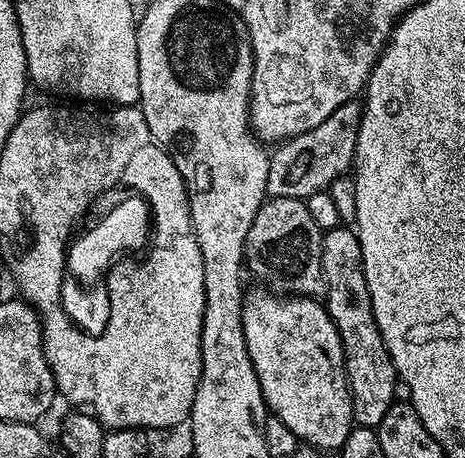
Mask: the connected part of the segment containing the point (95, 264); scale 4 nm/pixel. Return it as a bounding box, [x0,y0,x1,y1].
[62,199,152,337]

